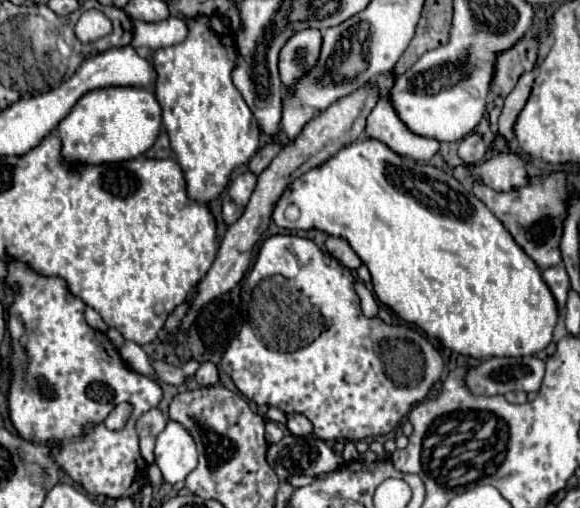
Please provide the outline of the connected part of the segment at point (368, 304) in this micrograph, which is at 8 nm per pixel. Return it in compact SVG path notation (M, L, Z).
M356 282L356 292L358 292L360 300L362 300L362 310L364 310L364 314L366 314L368 318L378 316L378 302L376 302L374 294L372 294L362 282Z

